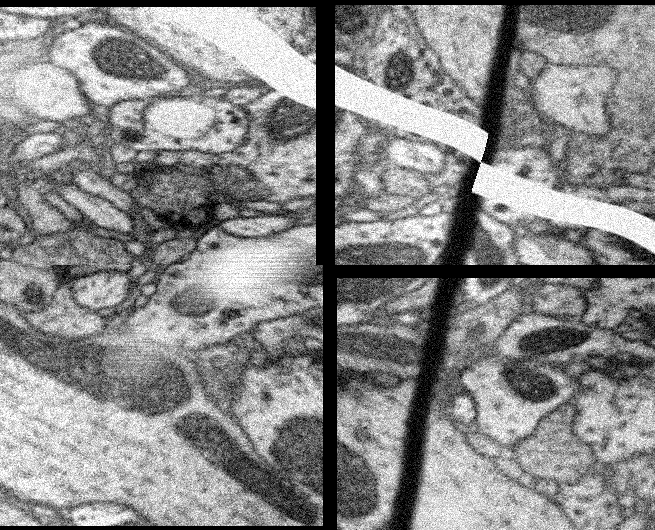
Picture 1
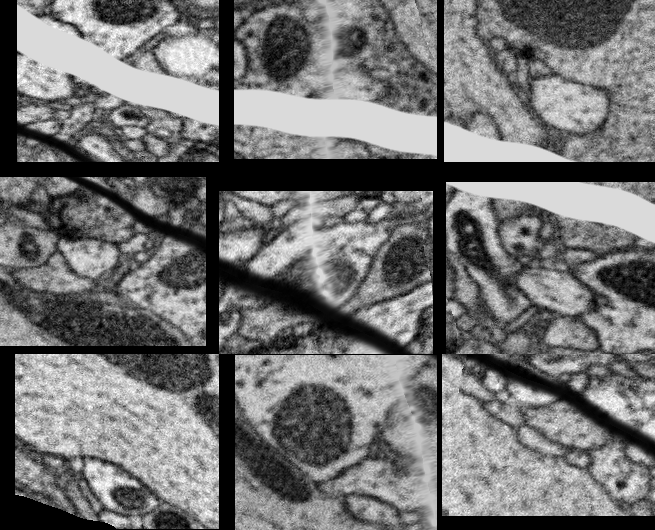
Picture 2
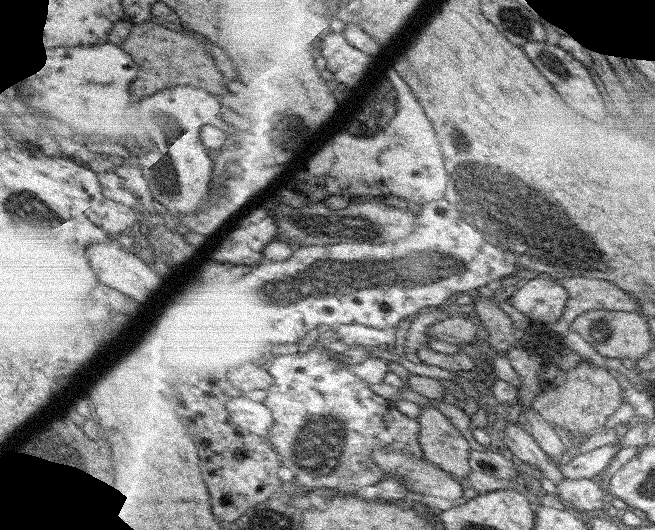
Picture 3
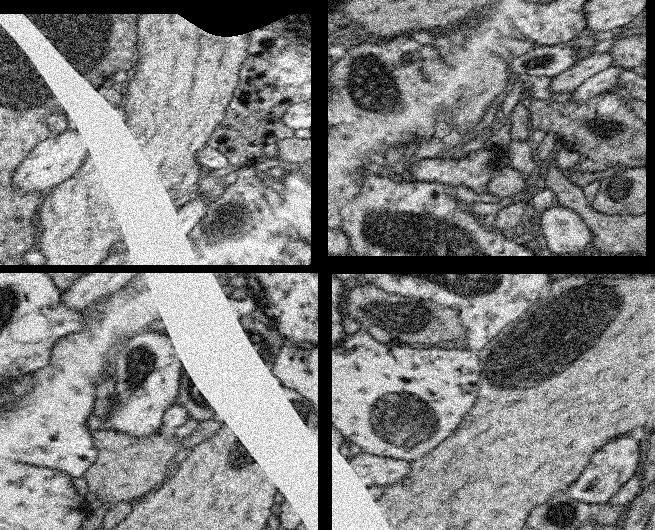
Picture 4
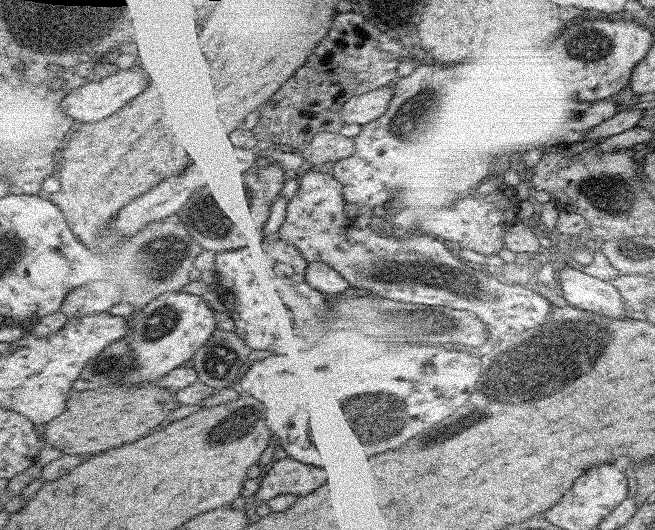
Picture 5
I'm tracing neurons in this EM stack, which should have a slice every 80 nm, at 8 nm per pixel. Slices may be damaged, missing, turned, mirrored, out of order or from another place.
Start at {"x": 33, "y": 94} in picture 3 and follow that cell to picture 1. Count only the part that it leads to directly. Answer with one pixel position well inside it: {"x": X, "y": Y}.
{"x": 616, "y": 419}

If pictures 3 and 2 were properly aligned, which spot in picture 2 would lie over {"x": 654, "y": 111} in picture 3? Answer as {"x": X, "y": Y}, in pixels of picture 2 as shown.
{"x": 32, "y": 478}

